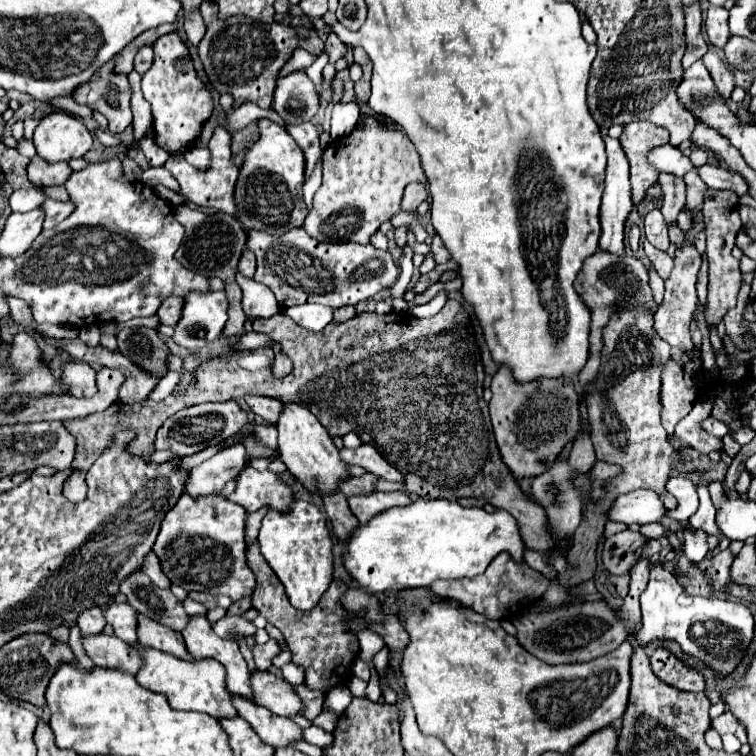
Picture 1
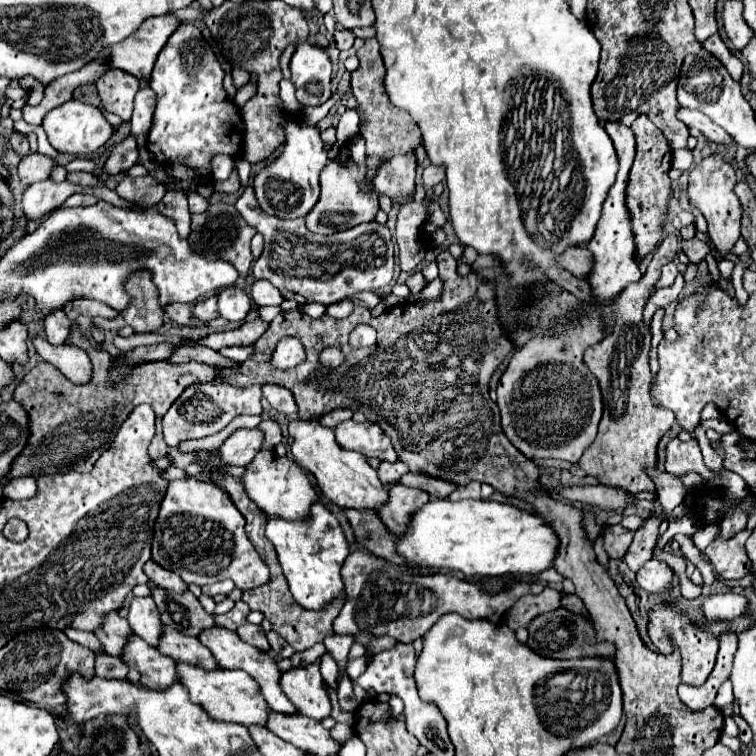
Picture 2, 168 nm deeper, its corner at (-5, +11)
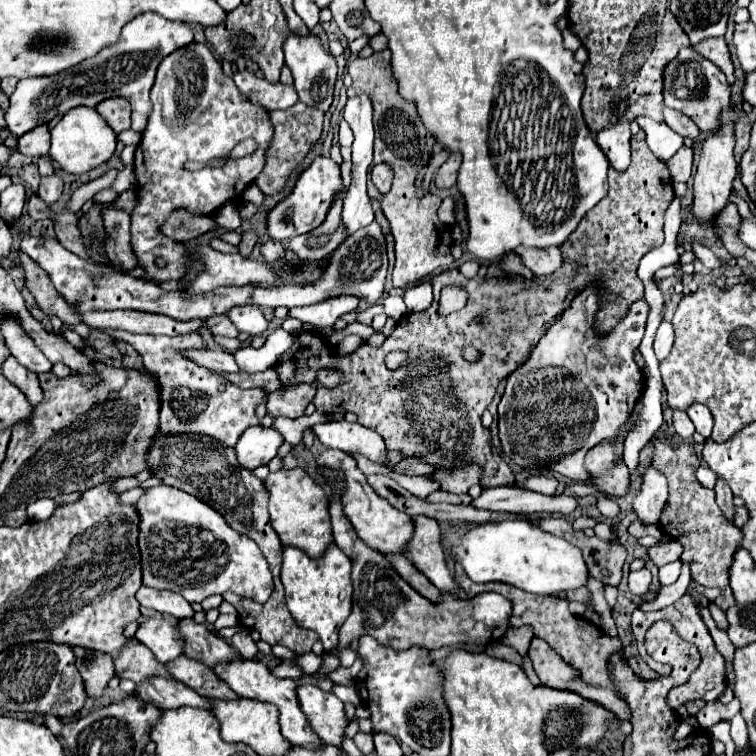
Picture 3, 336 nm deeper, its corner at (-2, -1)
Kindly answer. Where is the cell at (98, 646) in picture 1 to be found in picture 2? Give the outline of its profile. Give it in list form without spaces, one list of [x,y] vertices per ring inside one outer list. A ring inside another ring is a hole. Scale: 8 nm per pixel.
[[[131,634],[125,640],[121,660],[133,668],[139,670],[143,676],[143,684],[149,688],[167,688],[173,682],[177,682],[175,674],[175,660],[169,656],[163,656],[157,648],[145,644],[139,636]]]

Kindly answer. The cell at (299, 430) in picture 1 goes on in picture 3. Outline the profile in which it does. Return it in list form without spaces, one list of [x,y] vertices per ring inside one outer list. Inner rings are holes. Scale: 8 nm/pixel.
[[[328,450],[328,454],[322,454],[318,458],[318,466],[322,464],[334,470],[342,470],[346,474],[346,492],[342,496],[342,504],[344,504],[344,512],[348,520],[352,522],[356,534],[370,548],[382,554],[404,554],[408,550],[408,540],[412,540],[412,518],[396,510],[388,500],[380,498],[376,492],[372,492],[370,484],[366,482],[366,476],[358,470],[356,460],[350,454],[344,454],[340,450]]]

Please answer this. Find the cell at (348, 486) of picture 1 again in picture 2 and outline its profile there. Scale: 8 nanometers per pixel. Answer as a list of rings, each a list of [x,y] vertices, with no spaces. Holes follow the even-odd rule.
[[[397,460],[397,462],[393,462],[393,464],[391,464],[391,462],[381,462],[379,468],[377,468],[379,480],[381,480],[383,484],[387,484],[387,486],[399,482],[399,478],[401,478],[403,474],[407,474],[407,472],[409,472],[409,468],[407,468],[401,460]]]

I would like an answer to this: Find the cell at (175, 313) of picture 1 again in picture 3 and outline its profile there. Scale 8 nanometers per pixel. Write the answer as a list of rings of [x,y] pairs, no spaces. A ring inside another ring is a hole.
[[[222,314],[222,316],[212,316],[212,318],[206,320],[206,324],[208,324],[208,328],[210,328],[214,334],[220,334],[220,336],[236,338],[236,336],[240,334],[238,328],[228,320],[226,314]]]

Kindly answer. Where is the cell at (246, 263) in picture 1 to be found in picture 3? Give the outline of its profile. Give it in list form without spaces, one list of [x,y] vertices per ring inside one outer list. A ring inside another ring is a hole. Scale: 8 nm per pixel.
[[[268,240],[266,244],[262,244],[262,256],[264,256],[264,260],[266,260],[266,262],[280,260],[284,254],[286,254],[286,248],[282,246],[282,242]]]

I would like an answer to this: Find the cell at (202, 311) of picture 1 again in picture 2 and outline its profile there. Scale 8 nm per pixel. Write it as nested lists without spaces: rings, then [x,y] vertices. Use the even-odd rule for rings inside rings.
[[[229,286],[223,288],[221,294],[217,296],[217,312],[221,318],[229,320],[229,322],[239,322],[247,316],[247,312],[251,310],[251,298],[245,294],[245,290],[237,288],[237,286]]]

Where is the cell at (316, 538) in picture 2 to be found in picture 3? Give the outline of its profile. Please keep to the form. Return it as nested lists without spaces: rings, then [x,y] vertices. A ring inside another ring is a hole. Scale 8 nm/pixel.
[[[334,544],[318,560],[310,560],[298,548],[284,548],[282,584],[286,590],[286,606],[300,628],[312,630],[320,636],[324,650],[338,646],[338,630],[352,612],[350,566],[350,558]]]

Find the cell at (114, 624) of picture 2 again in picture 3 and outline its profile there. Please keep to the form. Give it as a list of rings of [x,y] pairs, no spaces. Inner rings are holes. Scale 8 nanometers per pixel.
[[[142,642],[126,644],[114,658],[114,664],[116,664],[116,676],[128,678],[138,684],[142,680],[146,680],[146,676],[164,676],[164,678],[172,680],[166,666],[160,664],[154,658],[152,650],[148,650]]]

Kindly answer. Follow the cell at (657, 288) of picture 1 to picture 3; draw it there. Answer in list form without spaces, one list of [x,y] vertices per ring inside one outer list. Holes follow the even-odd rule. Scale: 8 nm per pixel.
[[[666,440],[654,442],[654,458],[652,466],[660,472],[666,472],[668,484],[670,484],[670,496],[664,506],[664,512],[660,514],[660,526],[664,534],[678,540],[684,548],[680,560],[690,564],[692,580],[706,588],[726,588],[728,586],[728,568],[732,564],[734,552],[738,550],[742,542],[742,532],[736,528],[728,518],[722,514],[714,500],[714,490],[704,488],[696,480],[696,468],[700,466],[700,460],[692,448],[690,442],[682,440],[678,442],[678,448],[672,448]]]

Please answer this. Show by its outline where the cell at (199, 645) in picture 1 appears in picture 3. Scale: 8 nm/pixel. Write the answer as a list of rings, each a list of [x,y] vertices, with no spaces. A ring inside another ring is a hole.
[[[236,660],[232,664],[218,664],[218,668],[214,668],[214,672],[242,698],[252,698],[252,700],[260,700],[260,702],[270,702],[274,706],[278,706],[280,710],[280,726],[282,726],[282,736],[292,744],[292,746],[300,746],[300,748],[310,748],[316,750],[322,746],[322,740],[312,734],[310,724],[300,708],[296,690],[298,684],[290,678],[276,678],[270,674],[270,670],[262,664],[262,662],[252,662],[252,660]]]

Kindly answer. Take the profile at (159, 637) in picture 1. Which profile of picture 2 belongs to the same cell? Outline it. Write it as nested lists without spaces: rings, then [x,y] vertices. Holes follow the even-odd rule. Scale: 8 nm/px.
[[[163,626],[163,636],[159,640],[157,646],[159,652],[163,652],[165,656],[171,656],[173,660],[181,660],[181,662],[189,662],[189,664],[197,664],[201,668],[217,668],[217,662],[213,658],[213,654],[209,652],[209,648],[205,648],[199,638],[195,636],[183,636],[181,632],[175,632],[167,626]]]

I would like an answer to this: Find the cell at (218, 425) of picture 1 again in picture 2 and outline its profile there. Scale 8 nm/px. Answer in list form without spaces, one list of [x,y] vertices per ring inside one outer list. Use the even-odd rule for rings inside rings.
[[[195,384],[189,386],[163,416],[163,436],[167,446],[177,446],[189,438],[203,438],[223,430],[239,414],[261,414],[261,386],[233,388],[227,384]]]

